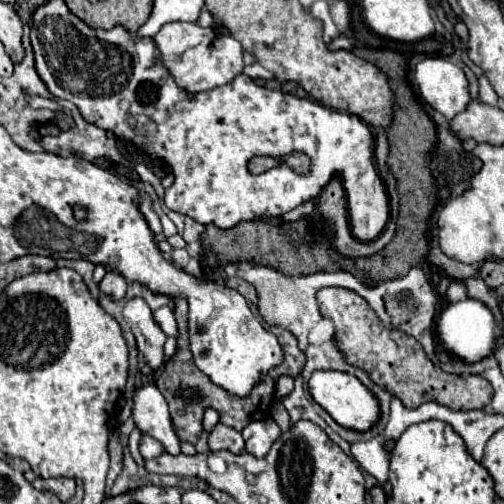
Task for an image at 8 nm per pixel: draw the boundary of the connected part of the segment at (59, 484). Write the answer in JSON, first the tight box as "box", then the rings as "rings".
{"box":[33,477,75,501],"rings":[[[39,477],[37,481],[33,481],[33,487],[41,491],[53,491],[63,501],[69,501],[75,495],[75,479],[69,479],[69,477],[51,477],[51,479]]]}

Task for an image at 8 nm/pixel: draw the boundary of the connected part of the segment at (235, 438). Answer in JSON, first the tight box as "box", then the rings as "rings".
{"box":[209,423,245,453],"rings":[[[217,423],[213,427],[213,431],[209,433],[209,449],[211,451],[227,449],[231,453],[243,453],[245,443],[243,443],[243,437],[239,431],[235,431],[233,427],[227,427],[223,423]]]}

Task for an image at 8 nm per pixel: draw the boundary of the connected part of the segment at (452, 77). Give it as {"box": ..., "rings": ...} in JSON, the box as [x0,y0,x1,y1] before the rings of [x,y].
{"box":[415,55,471,119],"rings":[[[443,55],[421,60],[415,67],[415,81],[421,97],[447,119],[453,119],[471,101],[465,73]]]}

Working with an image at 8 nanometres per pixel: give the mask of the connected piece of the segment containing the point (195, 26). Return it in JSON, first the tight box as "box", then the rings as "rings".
{"box":[155,23,243,93],"rings":[[[165,23],[155,35],[155,45],[161,55],[161,63],[173,75],[175,83],[189,93],[209,91],[229,83],[243,71],[243,49],[231,35],[221,35],[211,27],[201,27],[199,23]]]}

